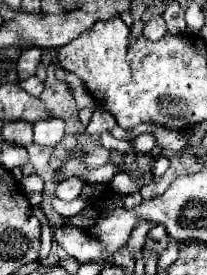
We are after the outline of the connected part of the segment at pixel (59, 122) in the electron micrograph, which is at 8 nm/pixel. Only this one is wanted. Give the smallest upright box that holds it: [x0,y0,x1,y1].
[34,118,66,146]

